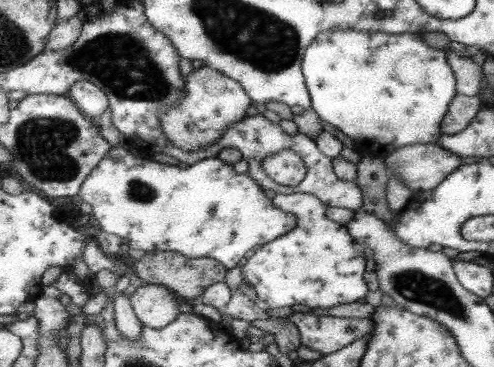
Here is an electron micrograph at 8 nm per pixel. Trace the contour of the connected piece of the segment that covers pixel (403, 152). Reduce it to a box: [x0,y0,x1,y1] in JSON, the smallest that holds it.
[382,143,462,190]

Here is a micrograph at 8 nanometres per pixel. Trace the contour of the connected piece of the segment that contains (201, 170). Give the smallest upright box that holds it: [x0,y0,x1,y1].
[81,146,296,269]

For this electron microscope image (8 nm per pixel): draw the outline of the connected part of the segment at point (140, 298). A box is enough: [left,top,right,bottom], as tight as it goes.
[132,283,186,329]

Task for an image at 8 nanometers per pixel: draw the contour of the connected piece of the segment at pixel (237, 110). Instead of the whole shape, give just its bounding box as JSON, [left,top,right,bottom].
[162,64,250,151]

